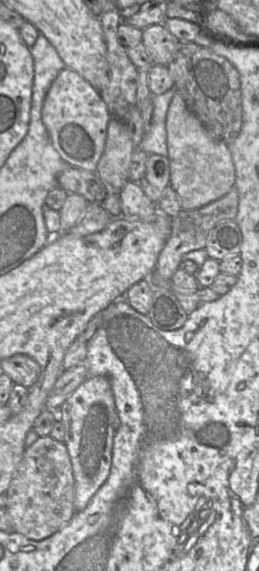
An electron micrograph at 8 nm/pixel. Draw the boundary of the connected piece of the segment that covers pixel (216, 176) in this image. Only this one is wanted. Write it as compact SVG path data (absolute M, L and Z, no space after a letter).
M178 91L173 95L167 111L166 134L170 186L177 193L183 210L203 207L222 198L235 187L236 173L229 146L206 130Z

